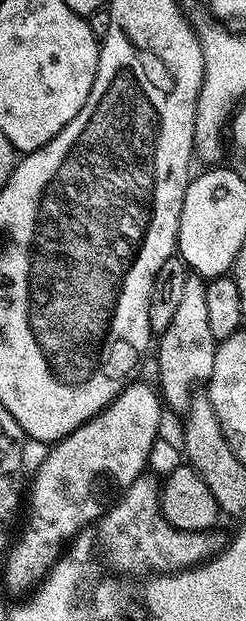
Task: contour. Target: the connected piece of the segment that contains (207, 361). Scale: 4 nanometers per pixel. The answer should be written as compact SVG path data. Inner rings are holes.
M190 274L190 276L187 278L187 282L185 284L184 293L182 295L181 305L177 307L175 318L171 318L171 326L167 326L167 330L163 333L160 333L159 339L161 340L158 342L156 341L155 344L155 352L157 348L157 380L156 383L159 385L159 395L163 401L164 407L166 409L169 408L173 412L180 412L180 414L185 414L189 411L189 409L193 405L193 399L195 397L195 393L197 391L196 388L202 385L204 385L211 377L213 377L213 367L215 366L215 354L217 353L217 345L218 341L213 337L211 334L211 325L207 323L207 290L205 289L206 281L202 279L202 277L196 275L196 274Z

